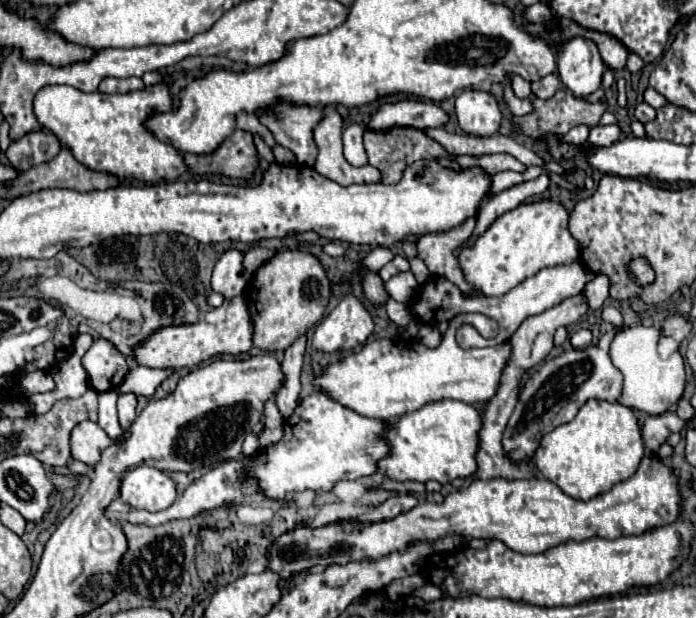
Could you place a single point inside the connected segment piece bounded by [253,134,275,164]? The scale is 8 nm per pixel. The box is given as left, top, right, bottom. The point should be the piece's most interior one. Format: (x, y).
(263, 149)

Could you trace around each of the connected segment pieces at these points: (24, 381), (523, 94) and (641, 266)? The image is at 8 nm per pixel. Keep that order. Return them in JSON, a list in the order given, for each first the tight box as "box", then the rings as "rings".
[{"box":[20,370,54,394],"rings":[[[36,370],[32,374],[26,374],[20,378],[20,384],[30,392],[30,394],[36,394],[36,392],[52,392],[54,390],[54,380],[48,372],[42,372],[42,370]]]},{"box":[512,76,532,98],"rings":[[[514,76],[512,78],[512,88],[514,88],[514,94],[518,98],[530,98],[532,92],[530,92],[530,82],[524,80],[522,76]]]},{"box":[630,258,654,284],"rings":[[[642,258],[630,260],[630,276],[634,276],[634,280],[638,280],[638,284],[652,284],[654,282],[654,270]]]}]

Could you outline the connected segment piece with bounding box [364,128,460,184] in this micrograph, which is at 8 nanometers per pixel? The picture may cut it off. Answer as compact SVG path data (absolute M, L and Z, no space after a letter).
M392 128L392 130L366 130L364 132L364 148L368 154L368 162L382 172L384 184L394 184L400 180L402 170L420 158L434 158L444 166L460 170L460 166L454 162L454 156L450 156L438 142L434 142L430 136L426 136L422 130L416 128Z

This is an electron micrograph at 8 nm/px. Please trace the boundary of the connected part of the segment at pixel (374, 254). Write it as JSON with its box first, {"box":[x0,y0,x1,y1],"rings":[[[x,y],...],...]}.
{"box":[362,248,392,272],"rings":[[[374,248],[370,254],[366,254],[366,258],[362,260],[362,264],[372,270],[372,272],[378,272],[386,262],[392,260],[392,252],[388,248]]]}

